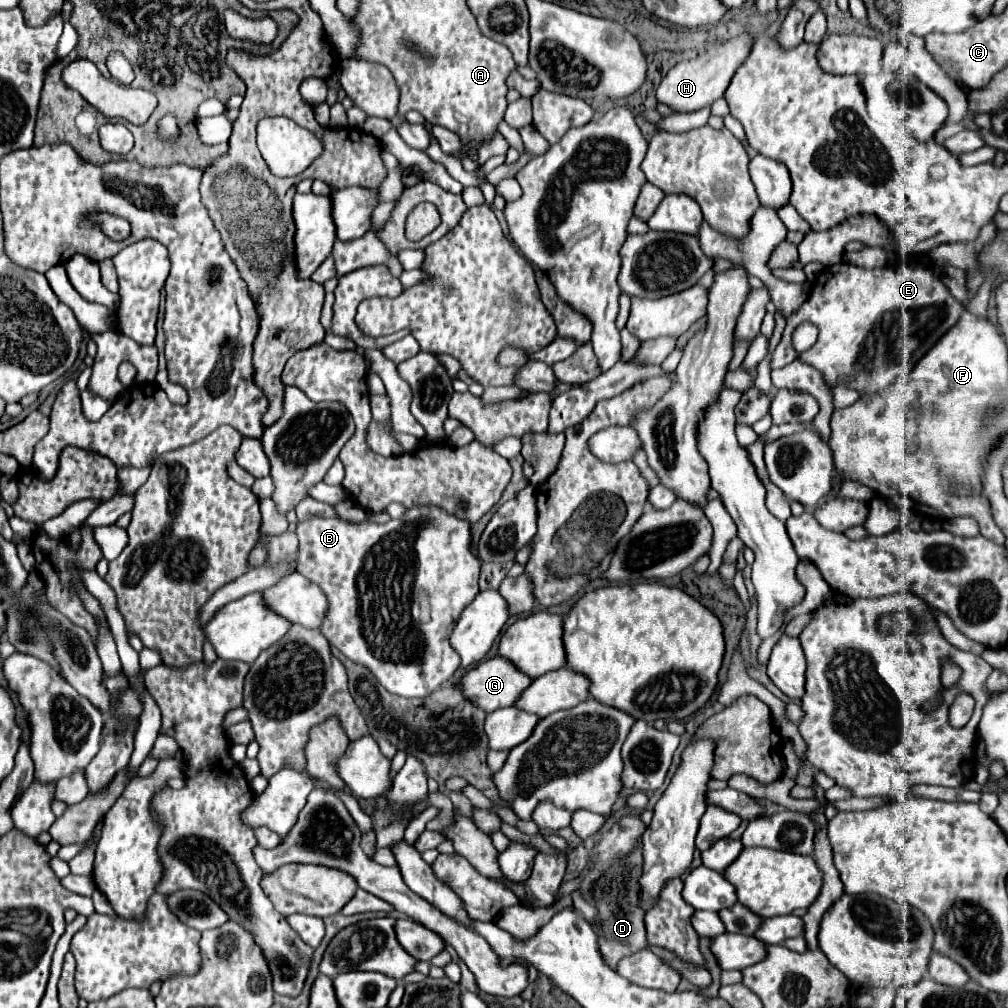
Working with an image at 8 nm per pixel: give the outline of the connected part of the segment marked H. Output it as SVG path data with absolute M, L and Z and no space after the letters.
M739 36L735 40L729 40L721 46L711 48L709 52L697 56L695 60L679 62L677 66L673 66L669 70L669 74L663 78L661 86L657 88L657 100L679 114L687 114L687 112L695 112L705 106L711 106L717 98L721 98L725 94L727 84L731 82L735 70L747 58L751 44L753 44L751 36Z

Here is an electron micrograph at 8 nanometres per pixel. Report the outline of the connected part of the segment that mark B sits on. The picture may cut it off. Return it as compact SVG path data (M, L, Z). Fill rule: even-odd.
M415 506L415 508L409 508L405 512L403 518L399 520L389 520L387 524L371 524L371 522L363 522L363 524L353 524L353 522L347 522L347 520L341 520L341 518L307 518L303 522L297 524L297 530L295 530L297 538L299 538L299 562L297 562L297 572L303 574L305 578L309 578L311 582L315 582L317 586L321 586L321 590L325 592L327 600L329 600L329 610L327 610L327 616L323 620L323 626L321 626L321 632L323 636L329 640L329 644L337 646L347 658L351 658L353 662L359 662L363 666L367 666L373 676L393 694L397 696L403 696L403 698L423 698L423 696L429 696L435 688L439 688L443 682L447 682L453 672L459 668L459 654L455 654L455 650L451 648L449 644L449 636L451 636L451 630L453 630L453 624L457 622L461 610L477 596L479 592L479 586L477 586L477 580L479 580L479 560L475 558L475 554L471 552L471 532L469 532L469 522L465 520L459 520L451 514L447 514L445 510L441 508L433 508L433 506ZM421 594L425 596L425 602L423 606L427 604L427 610L423 612L421 608Z

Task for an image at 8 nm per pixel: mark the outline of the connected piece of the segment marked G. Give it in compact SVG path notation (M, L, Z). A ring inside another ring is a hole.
M495 656L481 662L477 668L467 672L461 680L463 694L473 700L485 712L493 712L505 706L513 706L531 678L507 662L507 658Z

